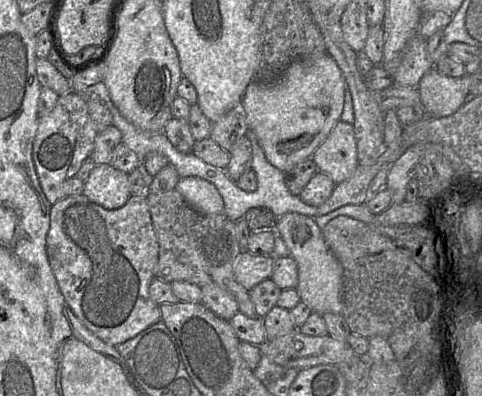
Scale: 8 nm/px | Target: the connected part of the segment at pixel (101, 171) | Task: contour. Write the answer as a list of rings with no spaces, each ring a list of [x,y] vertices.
[[[99,164],[88,176],[83,194],[105,209],[118,209],[132,196],[128,173],[110,164]]]

